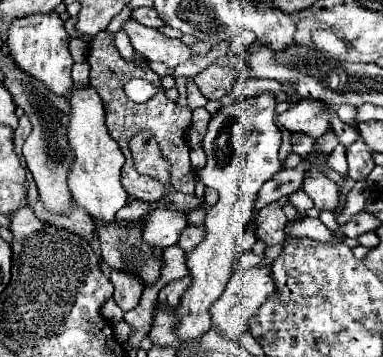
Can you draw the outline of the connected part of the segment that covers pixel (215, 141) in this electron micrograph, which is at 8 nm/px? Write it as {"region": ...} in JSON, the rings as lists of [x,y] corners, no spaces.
{"region":[[[264,93],[256,99],[222,107],[212,115],[212,121],[208,125],[208,133],[202,141],[208,163],[200,171],[200,181],[208,187],[214,187],[220,193],[220,199],[206,213],[204,239],[190,253],[186,253],[186,267],[192,283],[174,309],[178,313],[180,341],[198,341],[198,337],[202,337],[202,333],[212,327],[208,309],[222,295],[222,289],[226,289],[226,281],[232,273],[236,239],[252,217],[256,193],[280,169],[280,131],[274,125],[274,105],[274,95]]]}

